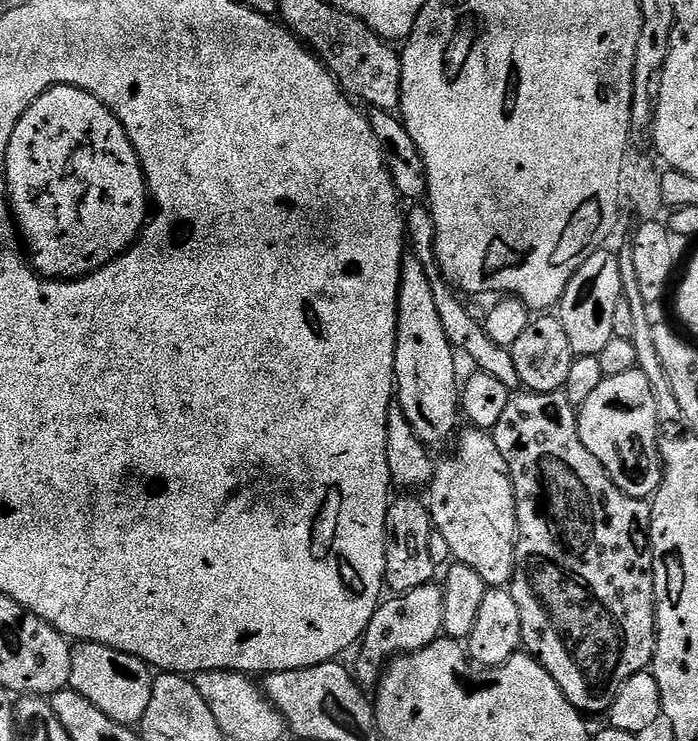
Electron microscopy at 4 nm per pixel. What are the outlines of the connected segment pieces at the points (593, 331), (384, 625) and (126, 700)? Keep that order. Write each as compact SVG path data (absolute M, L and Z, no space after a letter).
M603 248L583 263L567 284L558 305L558 315L575 357L599 356L603 347L613 338L614 311L623 292L619 257L608 251Z
M433 582L426 586L418 586L418 590L402 592L388 599L377 607L376 612L370 618L362 643L359 645L360 657L356 660L356 668L354 667L354 679L361 686L375 685L389 658L422 650L435 640L441 639L444 631L442 626L444 597L439 583Z
M80 642L72 649L70 662L70 687L82 698L86 698L106 718L119 724L139 725L146 714L146 706L150 706L153 673L147 664L143 664L136 656L106 648L101 644Z

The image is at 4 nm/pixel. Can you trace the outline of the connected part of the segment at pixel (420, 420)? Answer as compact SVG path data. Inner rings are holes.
M405 255L400 263L400 289L396 299L396 345L394 346L394 374L396 387L394 400L406 422L412 427L417 439L429 450L440 448L457 435L456 416L461 415L460 392L458 380L456 384L456 358L452 344L447 340L446 332L442 328L442 321L438 316L438 309L434 306L434 295L430 288L430 280L422 262L414 255Z

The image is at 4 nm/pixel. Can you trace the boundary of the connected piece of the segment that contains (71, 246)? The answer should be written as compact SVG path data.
M65 84L51 88L49 92L42 93L31 104L26 110L26 114L22 114L18 126L14 126L14 134L10 134L10 146L6 150L6 168L2 179L8 184L8 202L14 223L23 243L24 240L28 243L26 252L30 257L31 267L46 280L80 280L84 276L92 275L99 268L106 267L111 260L117 260L119 256L123 256L136 243L150 219L148 183L144 180L140 159L126 134L126 130L107 106L98 102L98 98L94 98L89 92L81 88L71 88Z

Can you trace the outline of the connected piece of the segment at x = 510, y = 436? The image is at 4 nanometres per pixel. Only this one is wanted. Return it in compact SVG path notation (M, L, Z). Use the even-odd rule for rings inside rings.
M525 391L524 396L516 394L509 399L502 418L498 418L494 429L494 439L498 446L498 454L508 467L508 476L512 480L512 490L516 499L516 549L512 566L510 593L520 615L522 648L529 656L545 668L558 682L562 694L572 705L581 712L607 713L616 701L616 695L621 686L630 678L637 676L651 665L652 655L656 649L656 603L654 602L654 570L652 569L652 550L648 542L648 514L650 504L648 500L639 500L626 495L606 474L606 470L582 446L582 438L578 434L576 425L577 409L559 392L530 392Z

